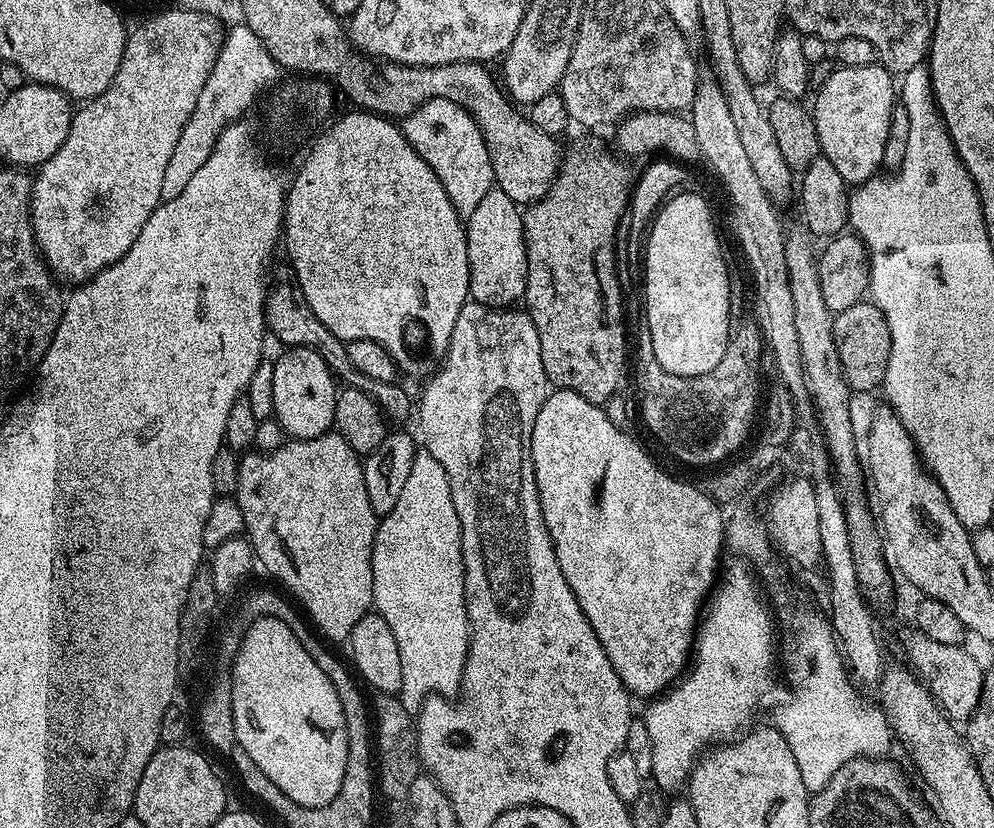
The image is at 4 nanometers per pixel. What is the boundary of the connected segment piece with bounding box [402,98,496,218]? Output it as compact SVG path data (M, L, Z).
M434 98L418 106L409 116L403 117L402 131L410 146L414 146L417 154L424 159L426 166L438 174L442 190L446 190L456 213L461 218L474 214L478 202L486 198L496 179L494 166L490 162L490 150L486 150L486 142L472 115L446 98Z

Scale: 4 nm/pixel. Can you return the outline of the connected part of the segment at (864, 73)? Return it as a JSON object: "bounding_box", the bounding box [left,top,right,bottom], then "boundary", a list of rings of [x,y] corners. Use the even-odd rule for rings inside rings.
{"bounding_box":[810,62,898,186],"boundary":[[[877,62],[870,66],[850,66],[849,68],[833,67],[830,78],[818,89],[816,105],[811,105],[810,111],[816,129],[818,130],[818,142],[823,156],[838,169],[838,174],[849,186],[859,186],[871,180],[881,171],[886,150],[886,134],[890,134],[890,118],[892,109],[897,107],[898,92],[892,85],[893,73],[887,72],[884,65]]]}

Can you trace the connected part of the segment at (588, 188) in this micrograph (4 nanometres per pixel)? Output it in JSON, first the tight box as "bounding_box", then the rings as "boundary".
{"bounding_box":[523,148,634,406],"boundary":[[[576,148],[569,156],[567,153],[551,190],[541,200],[527,205],[523,213],[528,251],[528,285],[523,303],[538,330],[548,383],[601,406],[617,395],[616,387],[624,376],[624,308],[620,305],[622,289],[616,276],[616,231],[630,208],[634,176],[628,173],[625,161],[616,156],[604,148]]]}

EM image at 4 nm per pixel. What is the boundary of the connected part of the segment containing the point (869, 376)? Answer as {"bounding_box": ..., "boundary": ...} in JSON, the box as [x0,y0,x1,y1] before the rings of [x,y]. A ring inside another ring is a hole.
{"bounding_box":[832,300,892,394],"boundary":[[[863,300],[847,310],[835,313],[832,333],[849,389],[856,394],[879,389],[883,385],[886,366],[889,365],[892,353],[892,335],[880,308],[870,300]]]}

